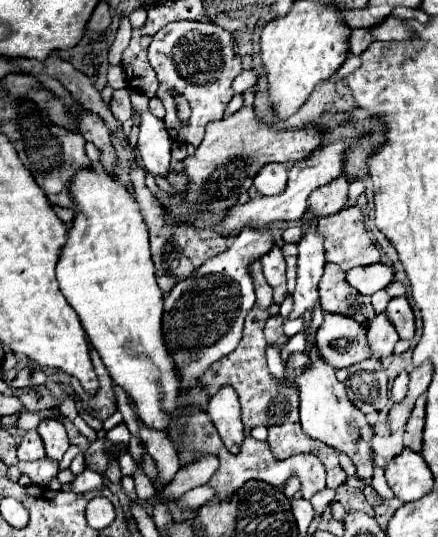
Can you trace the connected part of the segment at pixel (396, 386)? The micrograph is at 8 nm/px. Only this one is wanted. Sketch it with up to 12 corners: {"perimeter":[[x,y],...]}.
{"perimeter":[[400,373],[390,389],[396,403],[406,397],[408,373]]}

